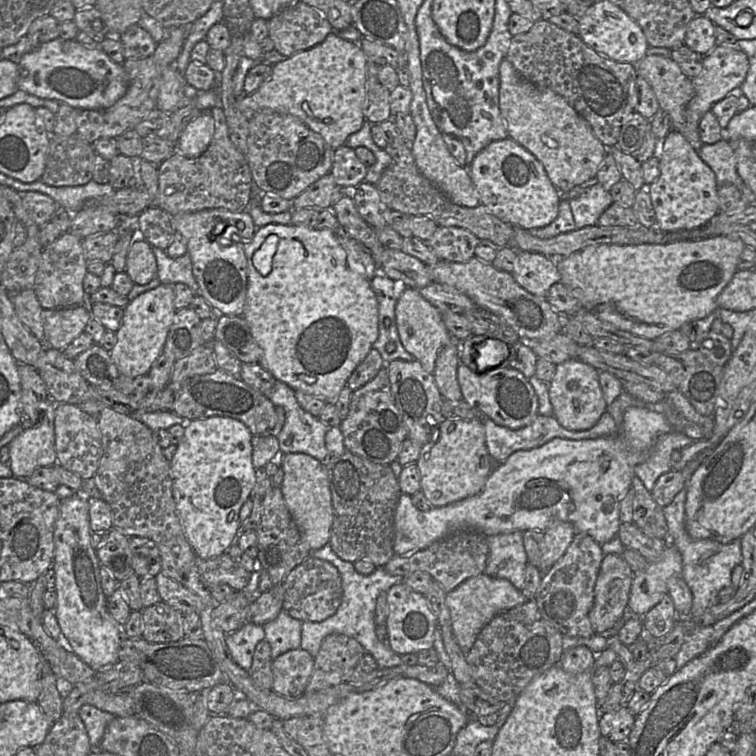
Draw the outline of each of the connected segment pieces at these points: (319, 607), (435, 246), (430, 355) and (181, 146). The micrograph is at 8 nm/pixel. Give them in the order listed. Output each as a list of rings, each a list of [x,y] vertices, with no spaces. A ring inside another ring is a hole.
[[[311,555],[296,566],[281,584],[284,588],[282,609],[302,622],[321,622],[334,615],[342,602],[343,588],[338,569],[330,562]]]
[[[438,226],[425,245],[440,259],[464,263],[475,256],[479,240],[472,232],[457,226]]]
[[[406,288],[397,300],[395,318],[403,347],[414,360],[421,363],[425,371],[432,374],[439,351],[452,339],[442,320],[441,312],[425,300],[418,289]]]
[[[209,111],[202,112],[181,131],[177,151],[188,158],[202,155],[212,141],[215,131],[214,118]]]

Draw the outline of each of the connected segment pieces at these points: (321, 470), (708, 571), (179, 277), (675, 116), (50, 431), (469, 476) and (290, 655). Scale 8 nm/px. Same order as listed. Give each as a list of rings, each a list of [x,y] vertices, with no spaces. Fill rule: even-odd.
[[[305,453],[280,454],[277,459],[284,471],[281,490],[288,510],[311,551],[318,550],[329,543],[333,523],[327,467]]]
[[[682,489],[674,500],[663,508],[668,528],[665,541],[667,544],[675,546],[681,554],[681,577],[690,588],[693,596],[691,611],[685,618],[695,620],[707,608],[719,603],[721,589],[732,585],[731,573],[736,565],[741,564],[742,553],[740,539],[733,540],[727,544],[711,539],[692,539],[685,528],[685,501],[686,489]]]
[[[152,245],[151,247],[156,257],[157,277],[162,284],[174,285],[183,283],[195,295],[199,294],[199,285],[193,274],[192,261],[189,253],[178,258],[171,258],[165,250]]]
[[[645,55],[634,63],[637,74],[642,76],[652,87],[659,106],[667,112],[671,118],[672,128],[680,132],[695,150],[700,150],[704,144],[699,135],[699,122],[701,115],[691,114],[691,120],[687,106],[694,96],[694,84],[680,67],[670,57],[662,55]]]
[[[47,398],[47,408],[41,412],[40,420],[34,427],[24,429],[9,443],[10,459],[9,467],[12,470],[13,477],[18,479],[27,479],[34,470],[42,466],[53,466],[57,463],[55,450],[55,410],[60,402]]]
[[[447,418],[438,425],[440,429],[439,439],[436,442],[427,439],[427,442],[421,447],[416,465],[420,474],[421,491],[432,507],[445,506],[479,494],[483,490],[486,479],[494,468],[494,460],[486,446],[483,418]]]
[[[302,648],[289,650],[272,661],[272,690],[288,698],[302,696],[310,681],[314,657]]]

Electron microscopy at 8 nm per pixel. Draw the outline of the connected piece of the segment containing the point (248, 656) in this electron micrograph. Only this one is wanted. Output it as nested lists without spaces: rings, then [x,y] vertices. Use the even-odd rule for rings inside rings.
[[[242,624],[240,628],[226,635],[225,642],[233,660],[243,669],[249,671],[252,665],[256,645],[265,638],[262,625]]]

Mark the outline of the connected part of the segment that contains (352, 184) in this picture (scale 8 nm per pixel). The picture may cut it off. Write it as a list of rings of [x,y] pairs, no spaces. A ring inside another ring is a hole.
[[[342,145],[334,150],[330,174],[344,192],[349,192],[365,181],[367,169],[353,148]]]

